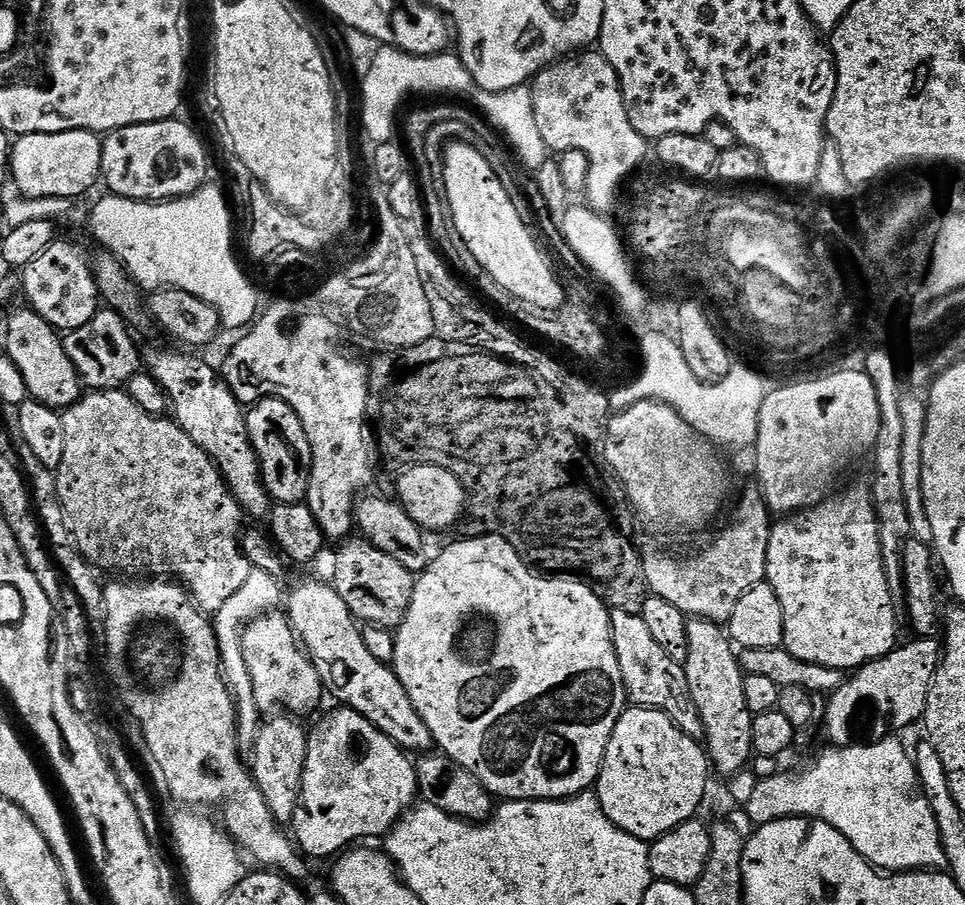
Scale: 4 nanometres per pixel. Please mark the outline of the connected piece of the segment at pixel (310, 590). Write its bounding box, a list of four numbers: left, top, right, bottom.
[286,580,434,753]

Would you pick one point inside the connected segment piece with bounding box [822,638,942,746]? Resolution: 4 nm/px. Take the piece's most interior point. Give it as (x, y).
(899, 683)

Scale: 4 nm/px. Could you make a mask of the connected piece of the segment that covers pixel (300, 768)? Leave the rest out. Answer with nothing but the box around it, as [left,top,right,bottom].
[250,718,308,826]

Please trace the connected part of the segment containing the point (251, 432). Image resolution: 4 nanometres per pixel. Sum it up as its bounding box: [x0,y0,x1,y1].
[244,396,312,504]

